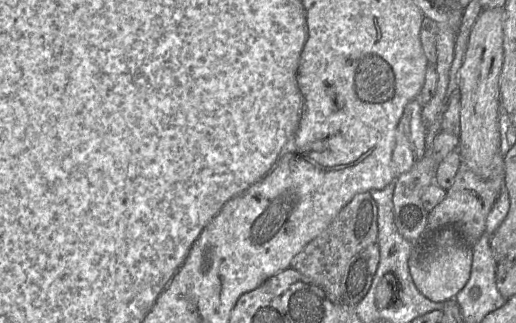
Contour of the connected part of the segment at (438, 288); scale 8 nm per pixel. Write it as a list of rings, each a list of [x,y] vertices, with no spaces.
[[[459,236],[458,243],[445,251],[426,251],[414,243],[412,254],[409,257],[408,265],[411,277],[417,289],[429,300],[434,302],[445,302],[456,297],[457,293],[467,283],[472,267],[472,247],[462,241]]]

